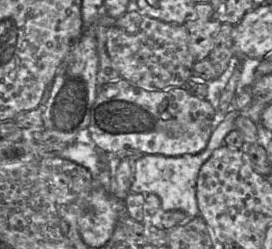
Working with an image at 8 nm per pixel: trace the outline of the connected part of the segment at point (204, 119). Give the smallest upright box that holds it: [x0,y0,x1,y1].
[88,77,215,156]

